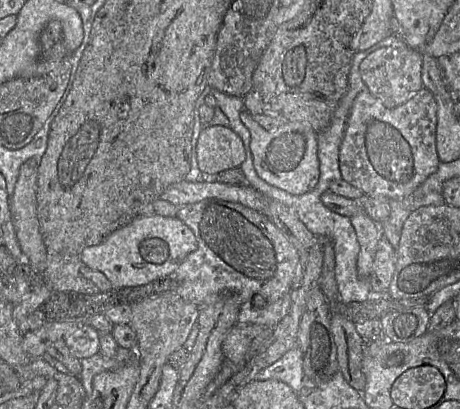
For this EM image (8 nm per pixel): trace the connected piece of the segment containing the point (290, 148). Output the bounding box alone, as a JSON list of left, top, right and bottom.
[240,110,319,195]

